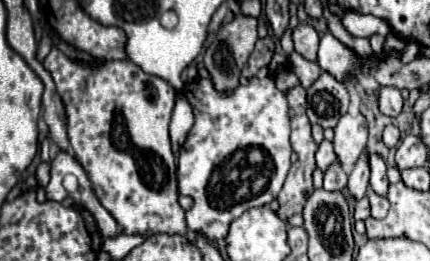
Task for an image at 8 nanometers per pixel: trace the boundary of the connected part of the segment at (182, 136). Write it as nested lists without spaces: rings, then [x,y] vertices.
[[[180,94],[176,98],[176,106],[174,106],[174,112],[172,112],[172,122],[170,122],[170,136],[172,136],[174,154],[178,154],[178,150],[184,144],[192,124],[194,124],[192,106],[190,106],[190,102],[186,102],[186,96]]]

